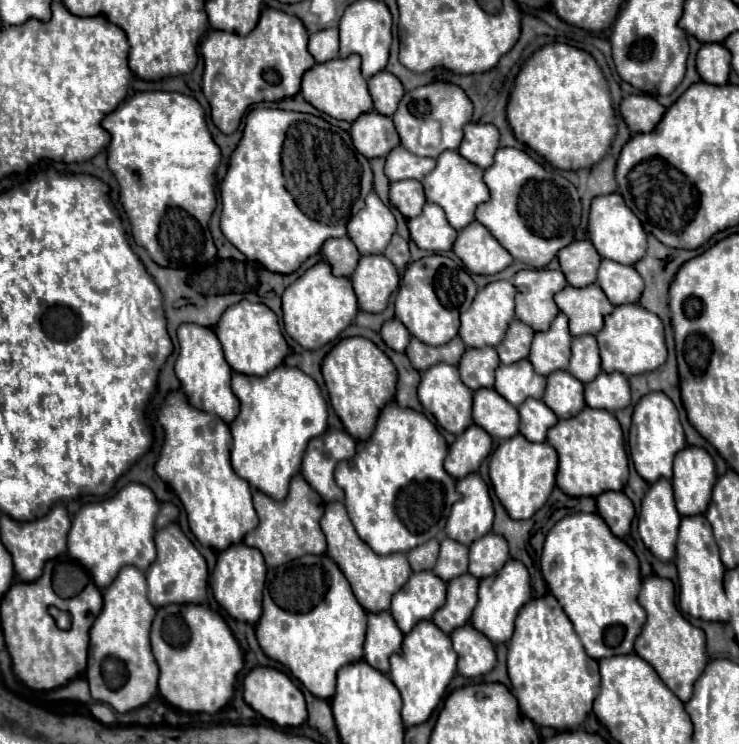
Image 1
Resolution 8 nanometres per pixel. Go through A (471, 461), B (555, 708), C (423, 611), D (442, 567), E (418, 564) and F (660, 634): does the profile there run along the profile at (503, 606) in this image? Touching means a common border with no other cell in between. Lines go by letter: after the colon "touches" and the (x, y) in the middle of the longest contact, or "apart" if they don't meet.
A: apart
B: touches (515, 618)
C: apart
D: apart
E: apart
F: apart

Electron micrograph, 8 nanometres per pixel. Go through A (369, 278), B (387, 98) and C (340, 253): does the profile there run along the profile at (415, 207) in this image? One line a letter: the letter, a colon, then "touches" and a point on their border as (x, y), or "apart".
A: apart
B: apart
C: apart

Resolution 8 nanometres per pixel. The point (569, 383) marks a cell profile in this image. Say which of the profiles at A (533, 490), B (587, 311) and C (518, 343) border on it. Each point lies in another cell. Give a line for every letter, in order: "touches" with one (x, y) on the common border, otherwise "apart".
A: apart
B: apart
C: apart

